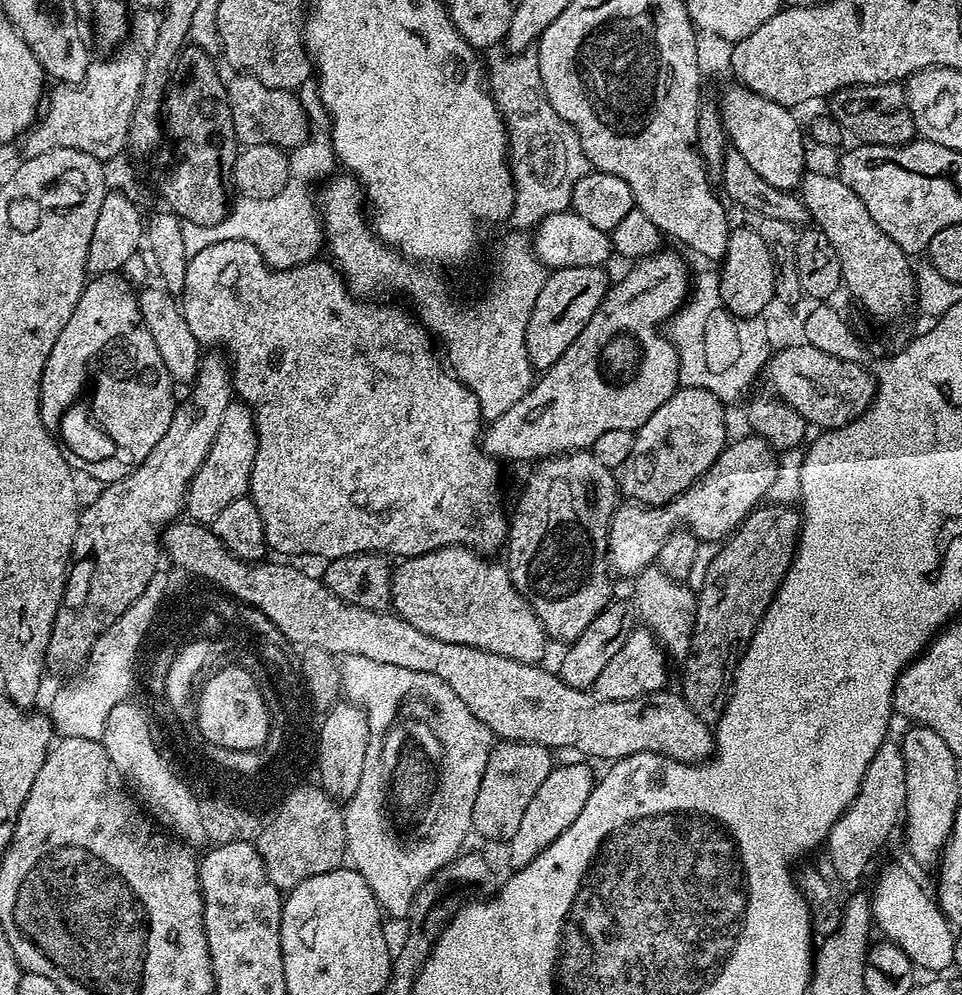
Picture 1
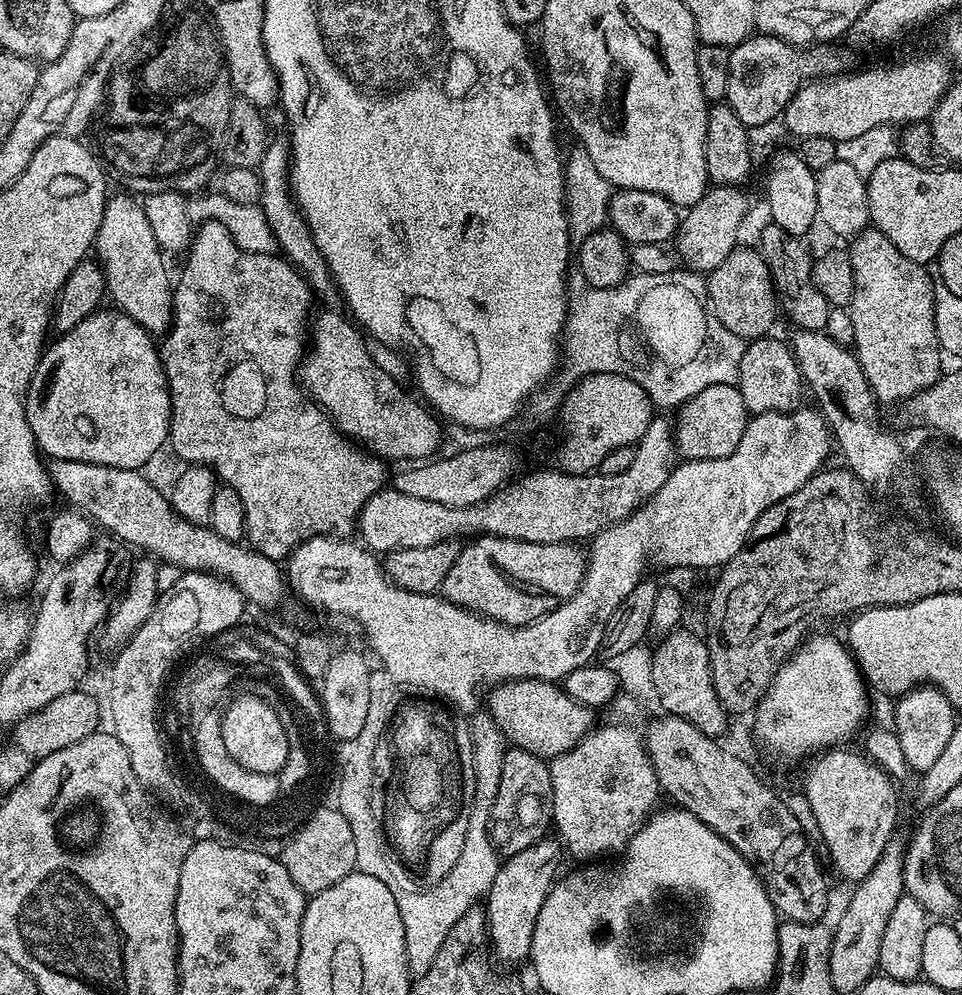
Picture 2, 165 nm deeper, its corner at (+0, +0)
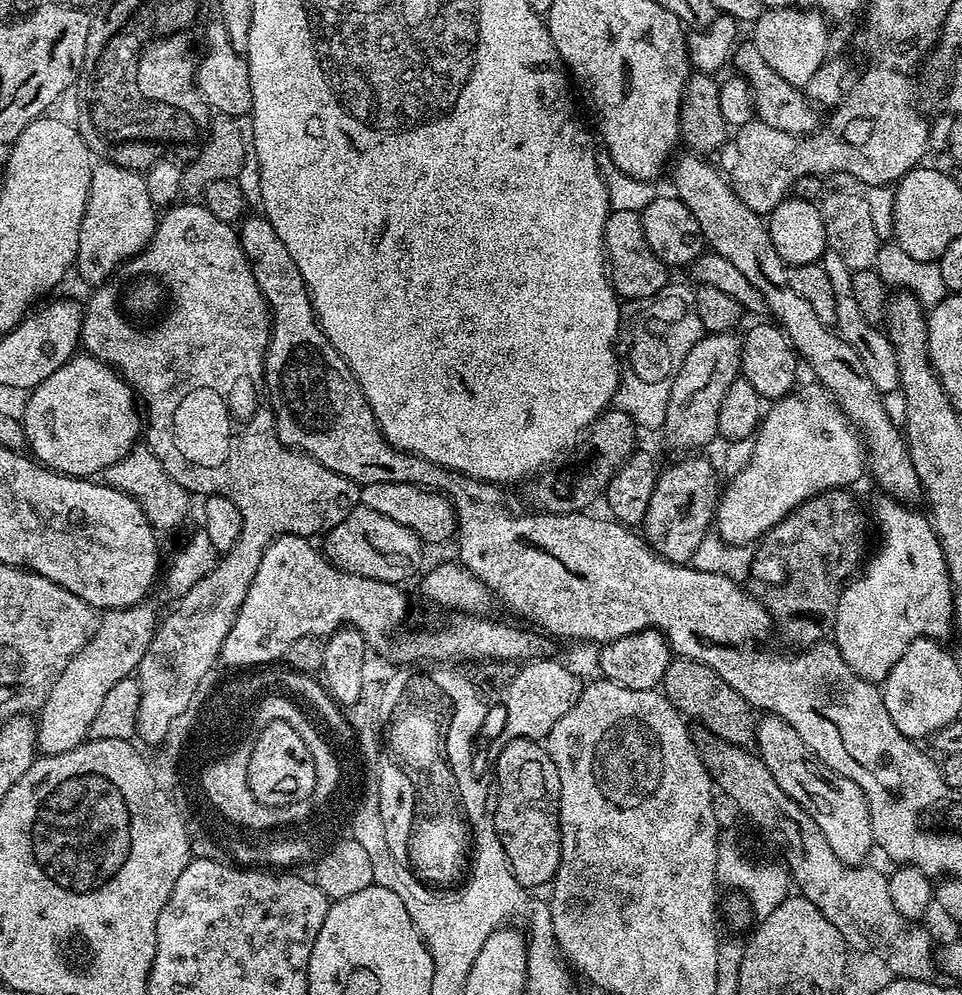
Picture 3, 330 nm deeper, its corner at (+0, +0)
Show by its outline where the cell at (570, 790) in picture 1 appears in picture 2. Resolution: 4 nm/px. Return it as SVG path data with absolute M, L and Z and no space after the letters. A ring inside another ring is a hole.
M545 838L501 863L486 897L486 915L490 948L495 959L497 956L502 963L516 964L529 959L538 910L542 910L542 902L546 902L548 892L558 879L556 867L560 864L560 852L562 856L559 839Z

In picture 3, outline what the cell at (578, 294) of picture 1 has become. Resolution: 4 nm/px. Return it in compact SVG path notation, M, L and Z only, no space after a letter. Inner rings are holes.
M616 209L609 211L604 227L604 246L606 260L610 265L612 287L616 289L617 297L625 301L649 299L669 283L669 265L663 264L654 254L654 250L650 250L650 244L646 242L646 236L642 230L639 212Z

